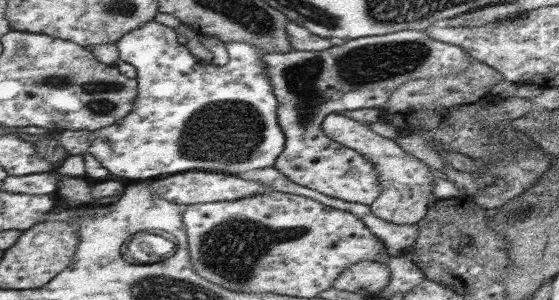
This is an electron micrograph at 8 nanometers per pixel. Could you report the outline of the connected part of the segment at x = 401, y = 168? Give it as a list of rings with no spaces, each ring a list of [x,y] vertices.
[[[328,114],[321,125],[330,136],[346,147],[354,148],[372,160],[381,178],[381,194],[372,202],[371,213],[388,223],[412,225],[426,214],[428,204],[435,200],[434,178],[430,165],[406,153],[400,145],[390,138],[376,134],[367,124],[361,124],[342,114]]]

